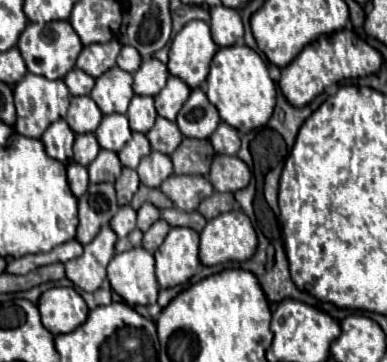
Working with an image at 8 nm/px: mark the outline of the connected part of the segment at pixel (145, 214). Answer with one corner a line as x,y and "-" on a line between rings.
146,203
146,205
142,205
140,209
138,209
138,229
140,231
146,231
154,221
158,221
160,219
160,211
154,207
154,205
150,205
150,203

